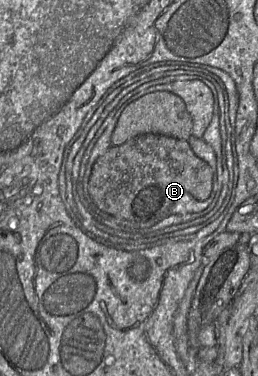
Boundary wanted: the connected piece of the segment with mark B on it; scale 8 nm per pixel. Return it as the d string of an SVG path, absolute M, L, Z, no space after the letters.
M142 134L124 144L110 146L97 159L88 183L88 193L101 211L140 229L148 229L172 214L189 215L186 218L196 219L215 200L212 189L213 171L196 156L188 141L159 134Z

